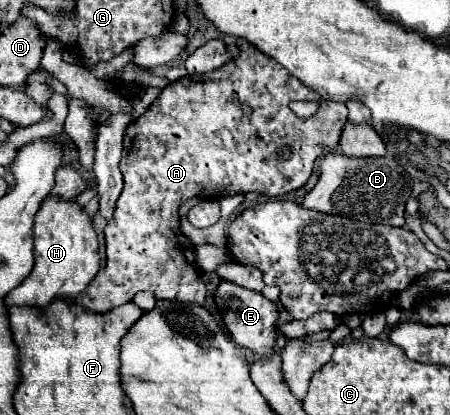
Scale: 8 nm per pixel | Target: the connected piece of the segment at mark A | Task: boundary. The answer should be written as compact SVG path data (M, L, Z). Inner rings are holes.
M236 40L236 46L240 48L240 54L236 58L232 58L230 62L226 62L222 68L216 68L212 72L206 74L198 74L198 76L184 76L172 84L168 84L162 94L154 100L154 104L134 122L130 122L126 136L124 136L124 154L120 160L120 170L124 176L124 190L116 202L116 212L114 218L108 222L108 226L104 228L104 236L106 236L106 266L100 268L100 272L94 276L94 280L76 296L76 304L92 310L92 312L106 312L112 310L118 304L130 302L136 292L142 290L154 290L156 292L156 300L178 300L178 302L192 302L192 304L204 304L206 300L206 286L200 278L200 272L196 268L196 256L194 256L194 246L192 242L182 236L180 232L180 216L178 216L178 208L184 200L194 198L194 196L202 196L202 198L210 198L210 200L220 200L222 196L228 194L248 194L248 192L258 192L264 196L282 196L290 190L296 190L300 186L306 184L306 180L312 174L314 162L318 156L322 156L322 152L334 152L342 134L342 128L346 124L346 116L348 116L348 108L342 102L330 102L330 100L322 100L322 96L318 96L318 92L314 92L312 88L306 88L300 80L294 80L294 76L290 76L280 64L274 64L274 60L268 60L268 56L262 56L260 52L254 50L252 44L248 44L248 40ZM292 100L316 100L320 104L318 112L306 120L298 118L292 110L290 110L290 102Z

